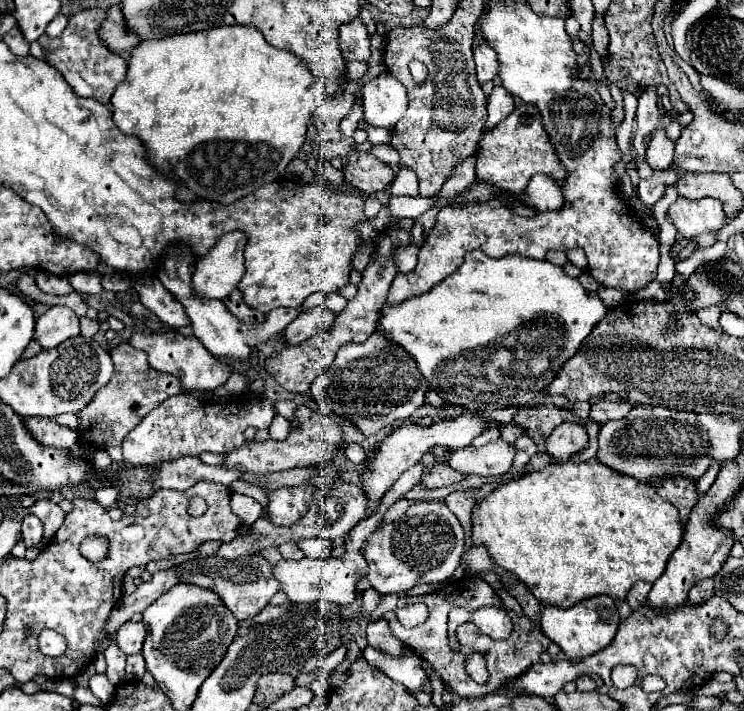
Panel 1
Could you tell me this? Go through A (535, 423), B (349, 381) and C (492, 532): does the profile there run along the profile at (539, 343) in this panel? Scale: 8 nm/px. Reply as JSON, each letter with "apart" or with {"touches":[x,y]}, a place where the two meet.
{"A":{"touches":[530,404]},"B":{"touches":[406,353]},"C":"apart"}

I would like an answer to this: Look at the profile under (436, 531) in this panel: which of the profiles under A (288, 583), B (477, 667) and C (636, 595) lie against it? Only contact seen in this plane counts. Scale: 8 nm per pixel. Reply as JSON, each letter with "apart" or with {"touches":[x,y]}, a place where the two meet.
{"A":{"touches":[362,554]},"B":"apart","C":"apart"}

